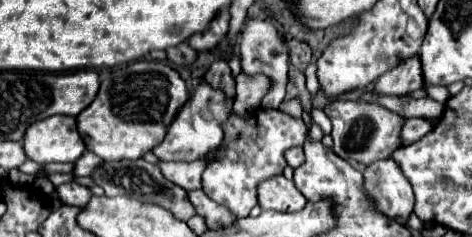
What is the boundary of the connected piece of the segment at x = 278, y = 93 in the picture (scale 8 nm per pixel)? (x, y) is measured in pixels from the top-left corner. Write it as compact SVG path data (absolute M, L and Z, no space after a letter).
M249 20L247 26L241 32L241 68L247 76L255 76L255 74L263 74L267 78L271 78L271 88L265 94L265 98L261 100L263 108L279 108L279 104L285 98L285 86L287 86L287 68L289 68L289 48L285 44L285 40L281 38L281 34L277 32L277 28L271 22L265 20Z

